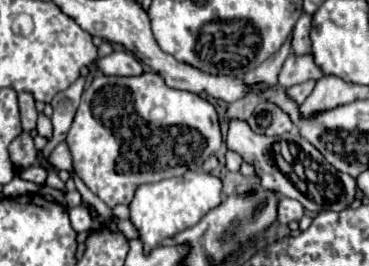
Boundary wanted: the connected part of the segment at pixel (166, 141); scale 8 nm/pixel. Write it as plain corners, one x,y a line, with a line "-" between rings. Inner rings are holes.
146,71
136,77
94,77
82,93
82,103
66,135
66,143
78,177
108,207
114,207
118,203
130,203
136,189
144,183
156,183
166,177
184,175
190,169
200,169
202,163
218,151
222,133
216,109
206,99
190,91
172,89
158,73

